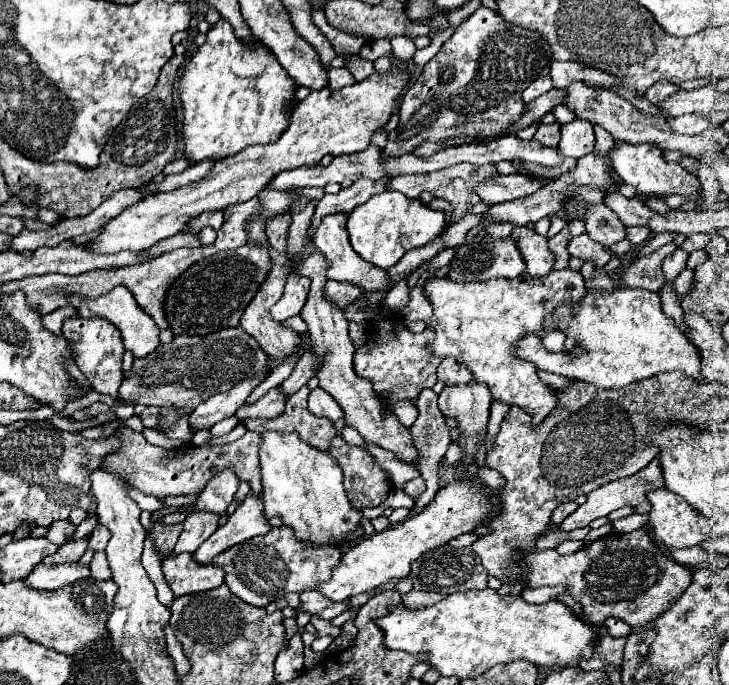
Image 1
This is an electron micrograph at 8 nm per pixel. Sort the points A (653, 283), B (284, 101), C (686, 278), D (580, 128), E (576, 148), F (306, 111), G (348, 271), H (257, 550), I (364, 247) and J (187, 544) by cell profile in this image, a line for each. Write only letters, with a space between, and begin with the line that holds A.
A
B
C
D E
F
G
H
I
J

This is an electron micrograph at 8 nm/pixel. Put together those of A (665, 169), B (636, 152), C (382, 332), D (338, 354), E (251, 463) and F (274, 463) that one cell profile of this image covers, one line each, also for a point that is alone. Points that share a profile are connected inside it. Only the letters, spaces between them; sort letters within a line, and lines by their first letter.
A B
C
D
E
F

